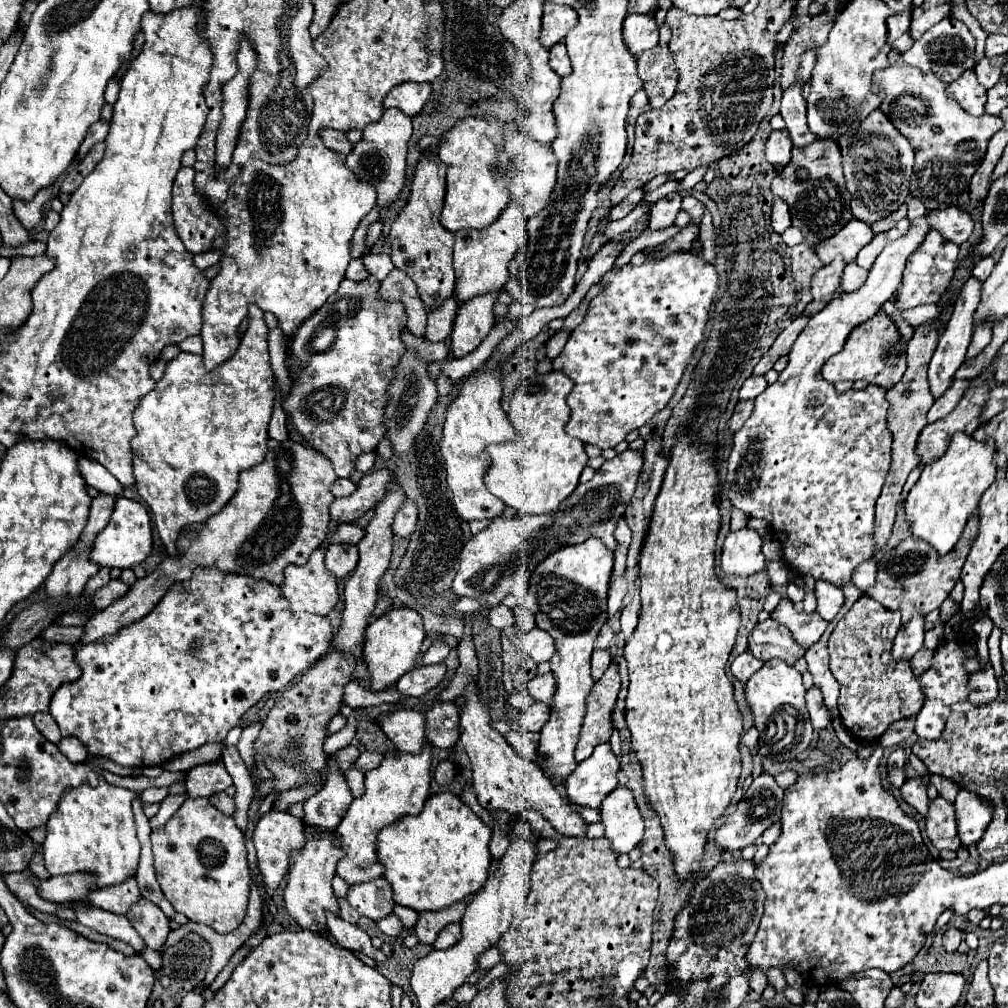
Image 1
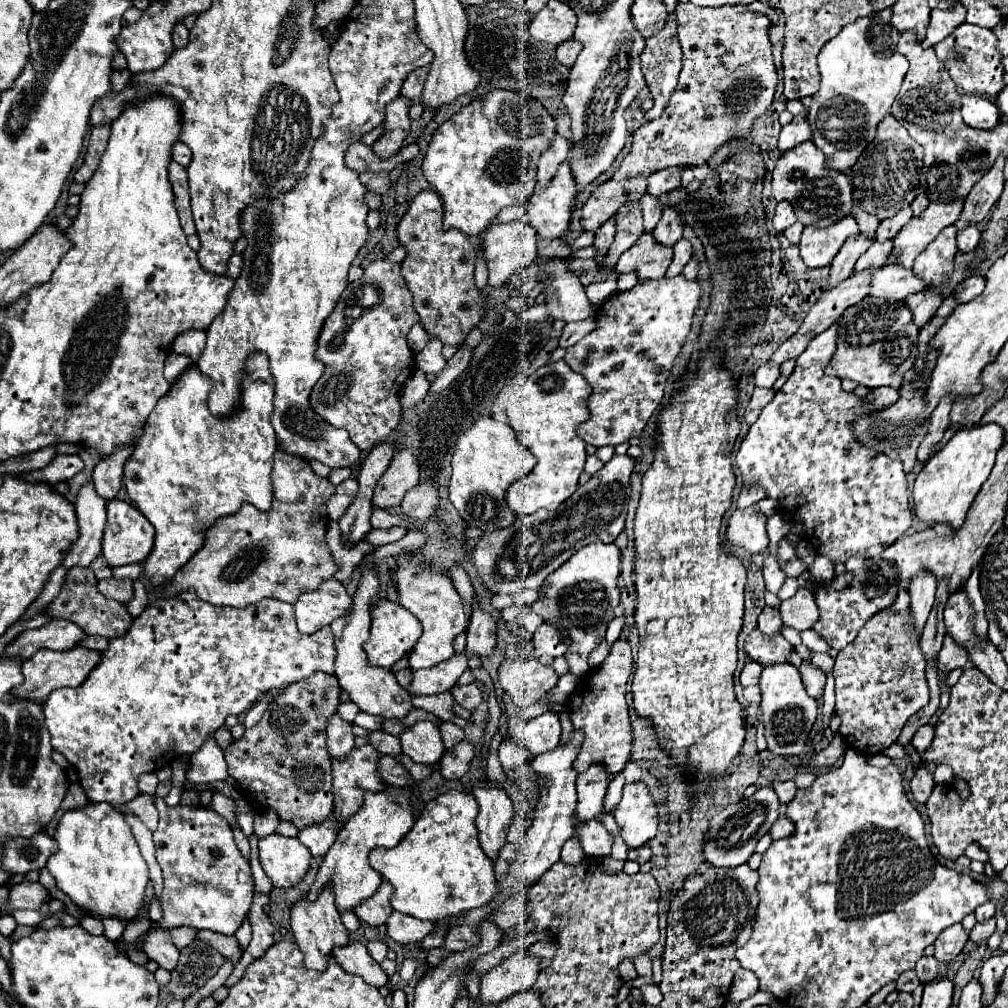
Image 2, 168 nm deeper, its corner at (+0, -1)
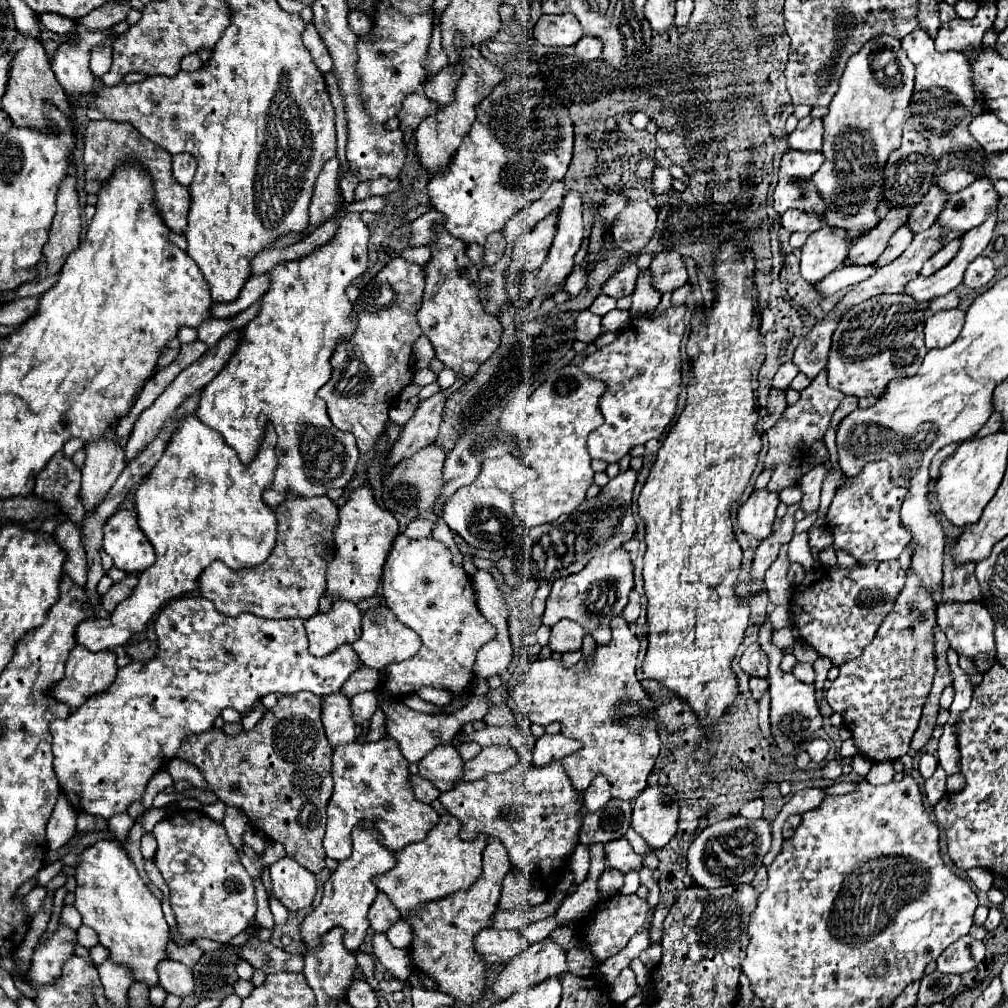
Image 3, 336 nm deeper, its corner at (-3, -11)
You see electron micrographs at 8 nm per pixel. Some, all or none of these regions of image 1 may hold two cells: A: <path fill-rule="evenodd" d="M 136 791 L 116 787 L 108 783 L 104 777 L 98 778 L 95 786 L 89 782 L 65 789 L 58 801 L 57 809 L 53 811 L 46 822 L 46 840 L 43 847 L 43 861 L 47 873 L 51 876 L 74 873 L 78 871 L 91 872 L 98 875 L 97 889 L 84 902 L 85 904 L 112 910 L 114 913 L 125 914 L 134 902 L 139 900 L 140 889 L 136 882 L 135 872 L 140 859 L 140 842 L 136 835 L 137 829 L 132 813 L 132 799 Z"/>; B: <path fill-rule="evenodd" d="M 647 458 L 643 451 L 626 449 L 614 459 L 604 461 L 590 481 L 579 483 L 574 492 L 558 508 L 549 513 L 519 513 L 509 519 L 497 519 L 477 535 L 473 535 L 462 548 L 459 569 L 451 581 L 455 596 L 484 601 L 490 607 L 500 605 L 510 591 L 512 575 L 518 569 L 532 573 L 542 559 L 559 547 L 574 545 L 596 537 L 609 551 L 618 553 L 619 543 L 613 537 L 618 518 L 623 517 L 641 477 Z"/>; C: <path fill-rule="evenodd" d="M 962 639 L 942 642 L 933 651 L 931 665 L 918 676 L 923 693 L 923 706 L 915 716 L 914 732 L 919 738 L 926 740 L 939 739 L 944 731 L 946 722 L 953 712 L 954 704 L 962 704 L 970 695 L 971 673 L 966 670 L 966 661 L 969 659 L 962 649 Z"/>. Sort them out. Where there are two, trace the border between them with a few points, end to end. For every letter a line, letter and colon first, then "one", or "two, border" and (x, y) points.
A: two, border (134, 874), (131, 873), (120, 881), (99, 888)
B: one
C: one

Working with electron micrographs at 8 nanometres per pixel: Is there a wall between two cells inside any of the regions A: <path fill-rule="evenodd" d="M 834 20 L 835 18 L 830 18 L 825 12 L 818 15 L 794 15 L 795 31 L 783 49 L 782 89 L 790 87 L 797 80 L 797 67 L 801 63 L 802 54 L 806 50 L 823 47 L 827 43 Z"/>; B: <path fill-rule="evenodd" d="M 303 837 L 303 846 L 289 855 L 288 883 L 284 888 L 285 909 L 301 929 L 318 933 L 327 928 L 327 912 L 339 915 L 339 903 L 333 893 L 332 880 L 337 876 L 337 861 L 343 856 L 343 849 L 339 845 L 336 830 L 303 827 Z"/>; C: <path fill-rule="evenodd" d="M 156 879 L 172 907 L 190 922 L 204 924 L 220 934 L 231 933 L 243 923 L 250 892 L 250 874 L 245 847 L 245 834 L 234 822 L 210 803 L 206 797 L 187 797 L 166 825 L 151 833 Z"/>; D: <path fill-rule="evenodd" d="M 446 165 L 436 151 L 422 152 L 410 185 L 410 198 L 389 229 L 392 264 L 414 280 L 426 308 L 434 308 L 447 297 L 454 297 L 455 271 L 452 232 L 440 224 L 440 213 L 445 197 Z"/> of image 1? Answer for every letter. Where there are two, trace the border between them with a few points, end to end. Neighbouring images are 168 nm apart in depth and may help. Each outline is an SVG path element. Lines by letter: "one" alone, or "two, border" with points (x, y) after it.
A: one
B: one
C: one
D: one

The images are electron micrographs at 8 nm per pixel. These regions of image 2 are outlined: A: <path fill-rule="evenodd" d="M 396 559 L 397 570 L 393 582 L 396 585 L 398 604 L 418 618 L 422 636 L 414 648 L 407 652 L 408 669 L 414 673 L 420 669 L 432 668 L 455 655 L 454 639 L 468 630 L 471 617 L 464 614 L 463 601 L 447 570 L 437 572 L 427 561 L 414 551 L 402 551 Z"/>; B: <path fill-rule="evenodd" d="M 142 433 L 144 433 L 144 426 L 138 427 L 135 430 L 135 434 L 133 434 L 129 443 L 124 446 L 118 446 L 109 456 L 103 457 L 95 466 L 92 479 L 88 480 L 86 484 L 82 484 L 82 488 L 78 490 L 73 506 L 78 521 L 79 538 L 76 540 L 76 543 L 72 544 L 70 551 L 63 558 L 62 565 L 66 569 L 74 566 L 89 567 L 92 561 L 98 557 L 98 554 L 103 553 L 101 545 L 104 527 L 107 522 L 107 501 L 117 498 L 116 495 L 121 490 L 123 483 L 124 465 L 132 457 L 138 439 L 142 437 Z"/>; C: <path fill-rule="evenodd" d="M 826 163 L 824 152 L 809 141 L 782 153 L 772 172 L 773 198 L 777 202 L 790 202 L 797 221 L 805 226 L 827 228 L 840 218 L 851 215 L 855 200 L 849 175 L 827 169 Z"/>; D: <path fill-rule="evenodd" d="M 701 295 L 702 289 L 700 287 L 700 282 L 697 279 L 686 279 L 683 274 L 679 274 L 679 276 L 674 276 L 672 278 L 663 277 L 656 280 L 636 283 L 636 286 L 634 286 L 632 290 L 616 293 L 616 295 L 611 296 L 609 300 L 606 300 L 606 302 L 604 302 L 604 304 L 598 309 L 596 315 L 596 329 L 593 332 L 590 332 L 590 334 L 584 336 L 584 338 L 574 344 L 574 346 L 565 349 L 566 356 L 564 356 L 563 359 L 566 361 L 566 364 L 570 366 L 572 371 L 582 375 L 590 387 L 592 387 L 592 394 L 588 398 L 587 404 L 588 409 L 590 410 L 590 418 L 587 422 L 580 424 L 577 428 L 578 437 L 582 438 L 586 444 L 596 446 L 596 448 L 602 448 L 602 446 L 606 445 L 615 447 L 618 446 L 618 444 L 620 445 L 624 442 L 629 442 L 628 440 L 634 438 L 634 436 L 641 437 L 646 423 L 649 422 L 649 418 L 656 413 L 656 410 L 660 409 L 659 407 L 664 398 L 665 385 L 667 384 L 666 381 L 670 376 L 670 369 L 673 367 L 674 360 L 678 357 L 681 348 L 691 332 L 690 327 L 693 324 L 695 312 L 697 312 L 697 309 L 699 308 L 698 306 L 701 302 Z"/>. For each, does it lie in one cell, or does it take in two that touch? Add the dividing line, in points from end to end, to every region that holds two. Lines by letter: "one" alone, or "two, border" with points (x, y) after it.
A: one
B: two, border (92, 478), (95, 490), (106, 501)
C: one
D: one

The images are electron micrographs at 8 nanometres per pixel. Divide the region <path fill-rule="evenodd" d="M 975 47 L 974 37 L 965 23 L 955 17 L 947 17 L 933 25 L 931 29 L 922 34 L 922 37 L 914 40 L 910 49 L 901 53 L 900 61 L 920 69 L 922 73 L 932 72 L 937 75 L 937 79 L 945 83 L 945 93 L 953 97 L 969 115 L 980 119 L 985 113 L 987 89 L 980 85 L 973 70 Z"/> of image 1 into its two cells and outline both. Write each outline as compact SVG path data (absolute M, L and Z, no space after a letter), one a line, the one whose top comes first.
M945 18L933 25L910 46L910 49L901 53L900 61L914 68L920 69L922 73L932 72L937 75L938 80L948 84L968 69L973 70L975 67L975 47L976 43L972 33L966 27L963 21L953 18Z
M974 70L963 71L954 81L945 84L945 93L974 118L980 119L985 113L987 89L980 85Z

